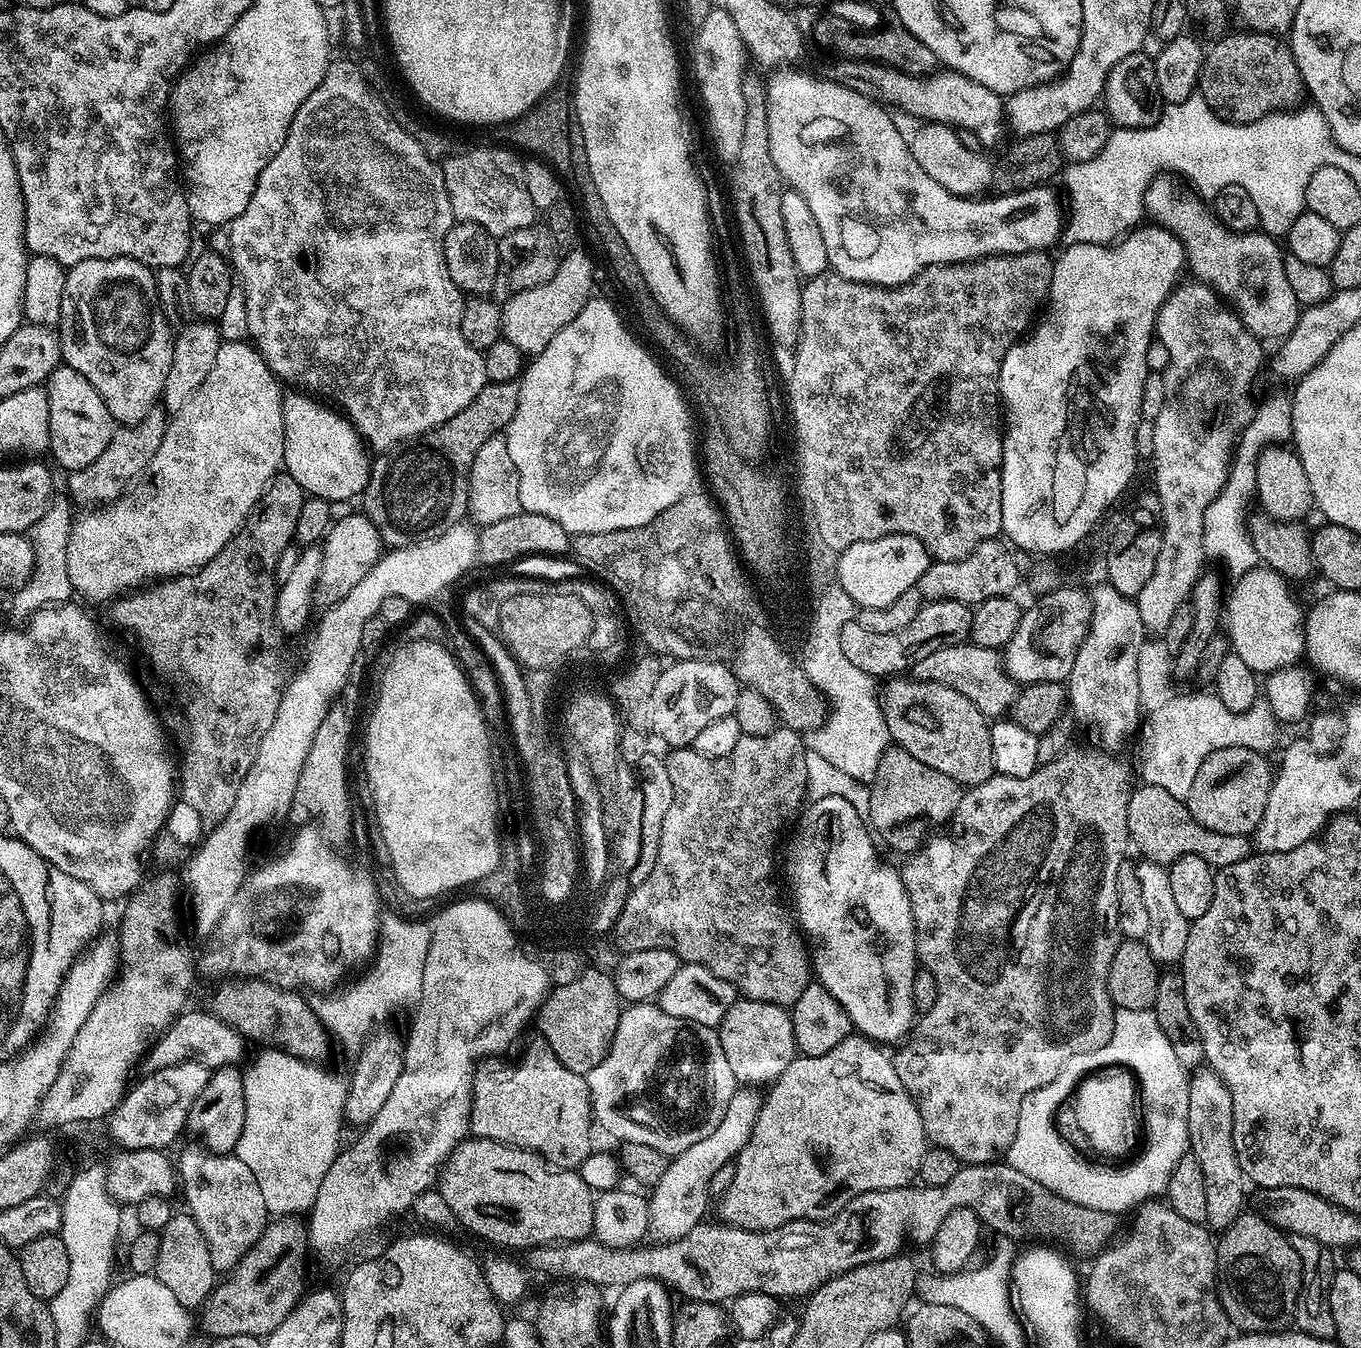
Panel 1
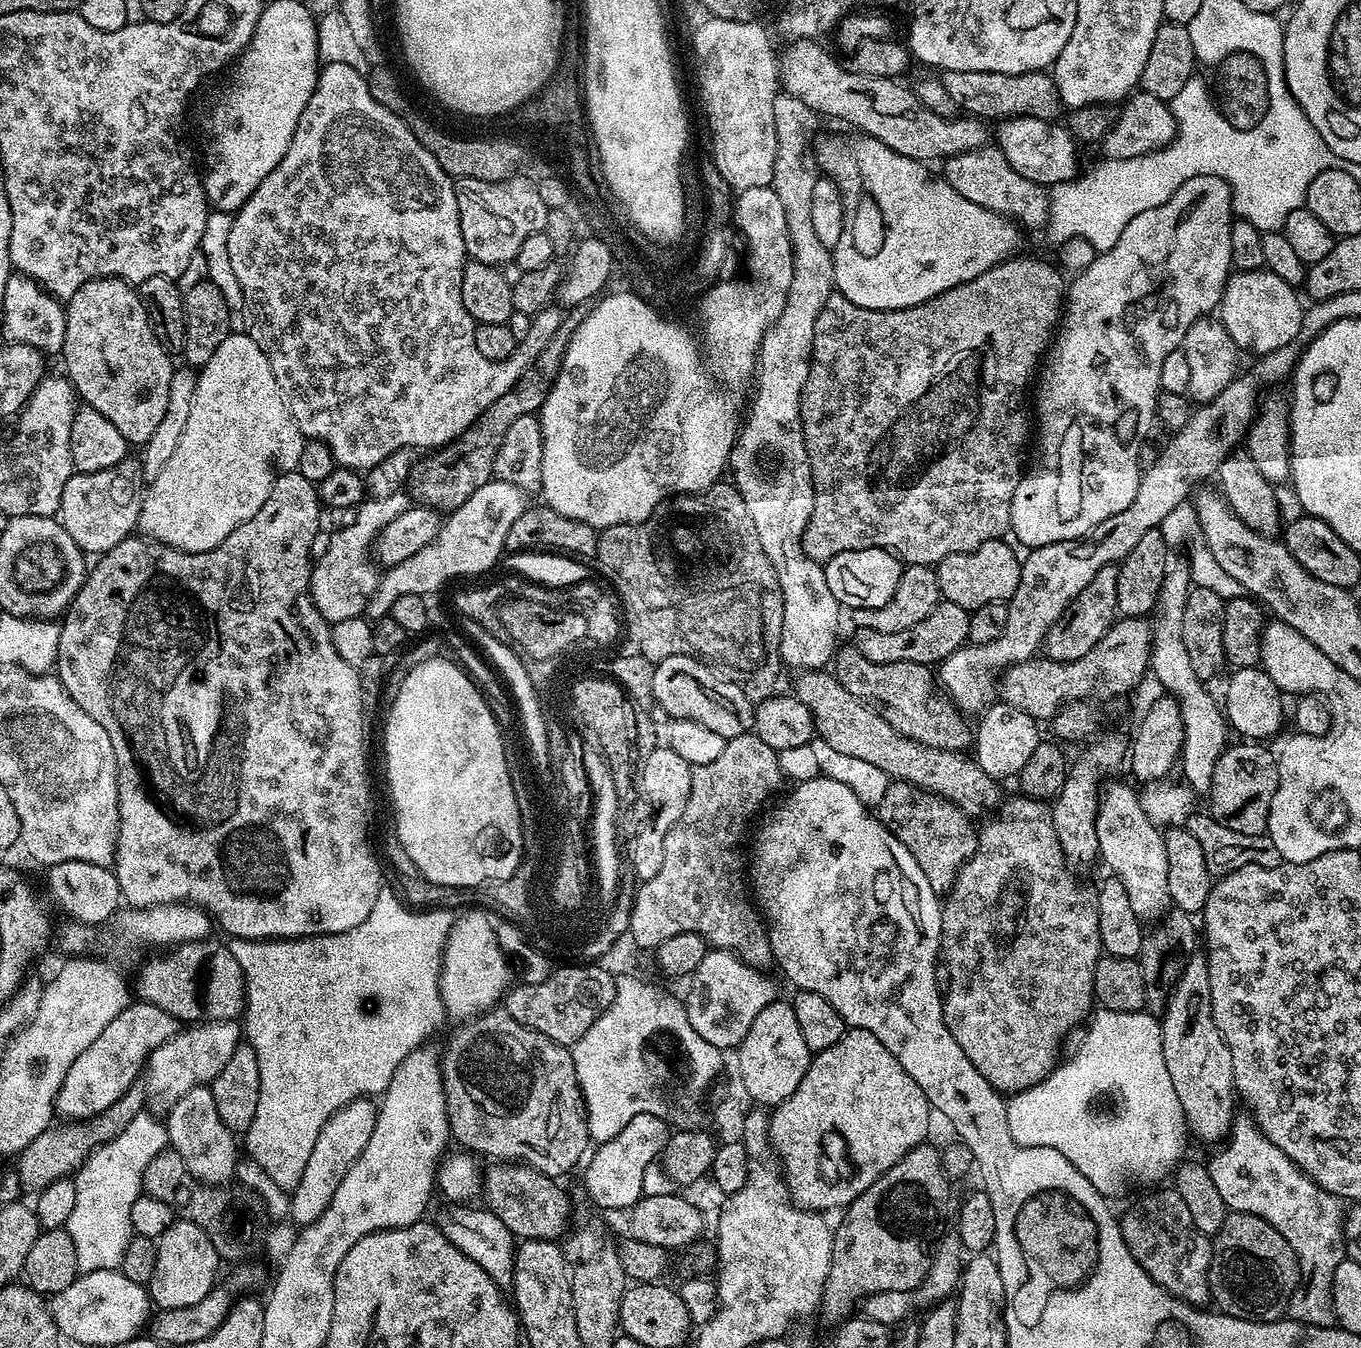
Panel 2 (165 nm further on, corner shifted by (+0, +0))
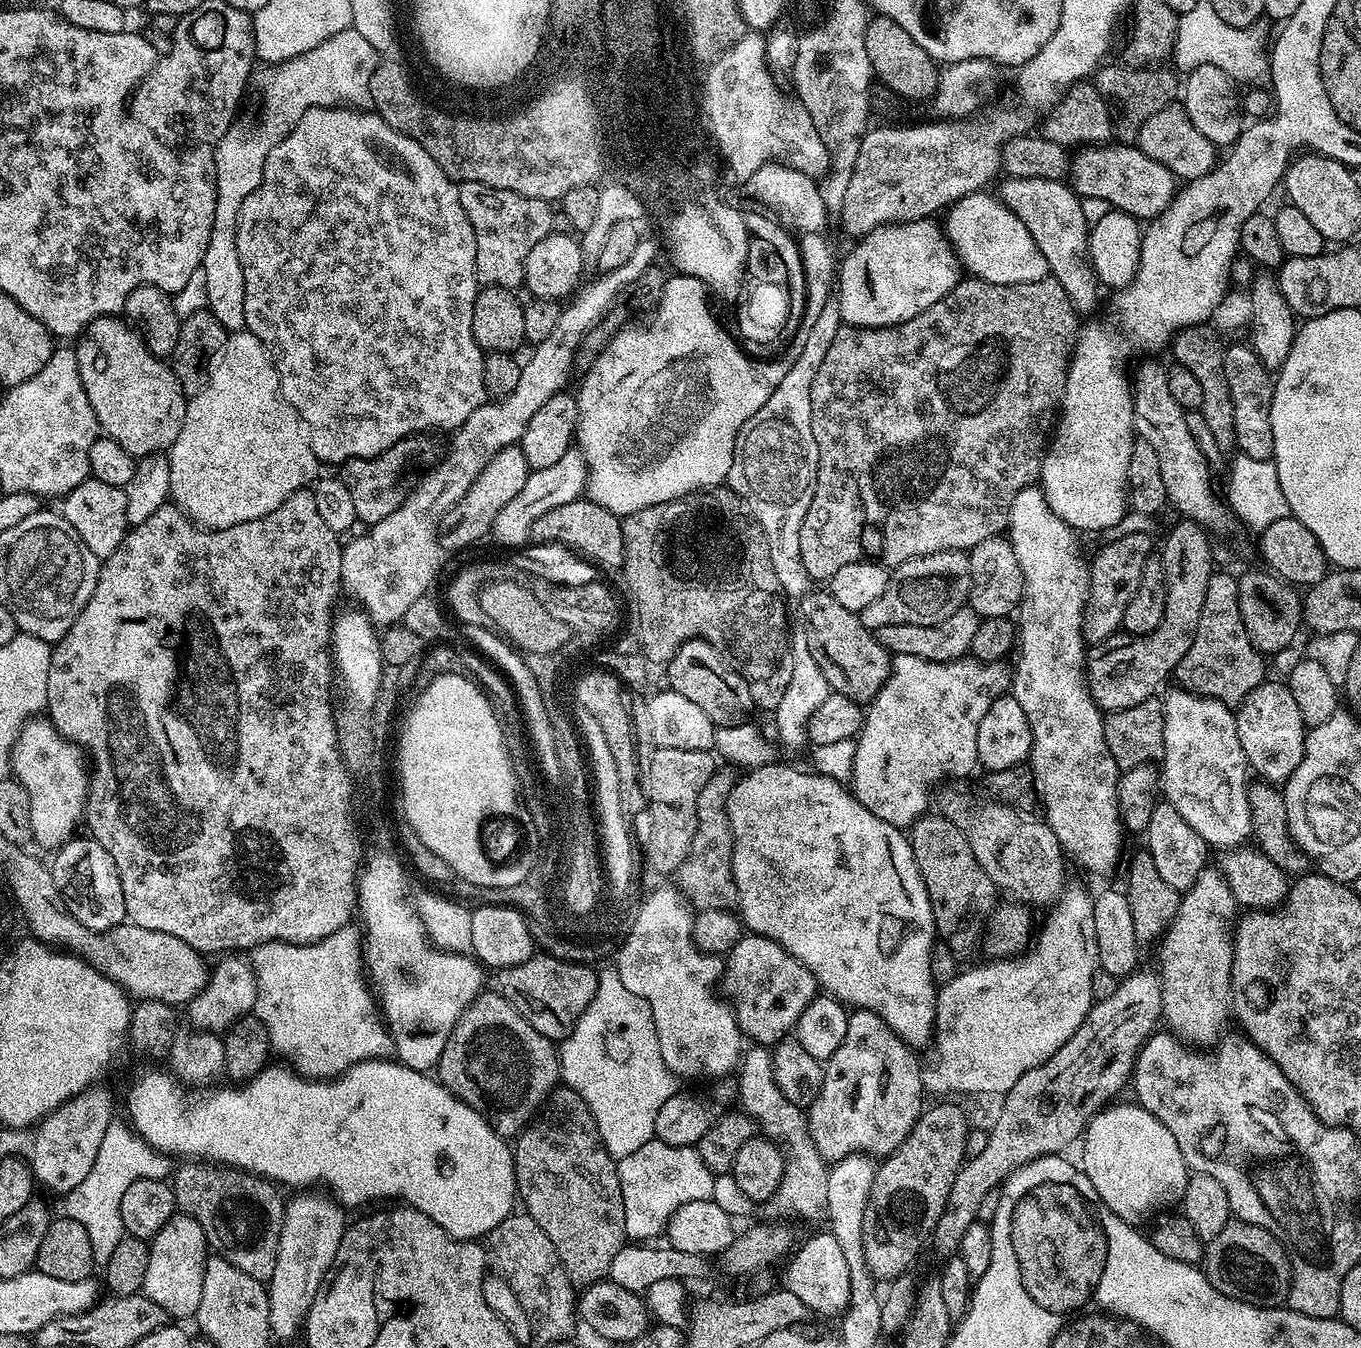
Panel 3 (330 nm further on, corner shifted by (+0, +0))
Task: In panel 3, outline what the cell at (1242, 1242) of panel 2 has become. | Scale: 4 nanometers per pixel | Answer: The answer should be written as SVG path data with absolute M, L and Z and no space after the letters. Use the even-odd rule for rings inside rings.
M1235 1218L1229 1220L1218 1238L1207 1241L1202 1252L1202 1271L1214 1286L1214 1290L1238 1302L1246 1302L1255 1308L1278 1308L1288 1303L1292 1285L1292 1264L1288 1260L1288 1252L1280 1240L1262 1226L1254 1226L1250 1222Z

